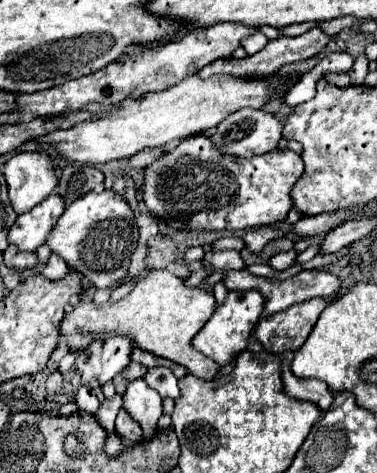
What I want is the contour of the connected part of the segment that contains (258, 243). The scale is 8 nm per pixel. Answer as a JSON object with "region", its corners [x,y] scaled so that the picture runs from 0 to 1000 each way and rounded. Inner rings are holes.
{"region":[[[690,478],[690,482],[658,486],[642,507],[653,512],[653,520],[658,520],[668,533],[690,533],[716,507],[748,503],[748,499],[759,499],[753,486],[737,486],[737,482],[727,482],[727,478]]]}

